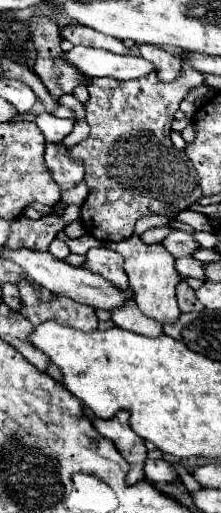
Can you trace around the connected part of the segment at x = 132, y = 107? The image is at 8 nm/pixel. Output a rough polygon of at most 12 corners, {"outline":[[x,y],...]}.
{"outline":[[203,73],[89,85],[71,147],[89,235],[123,241],[187,209],[197,171],[169,141]]}

